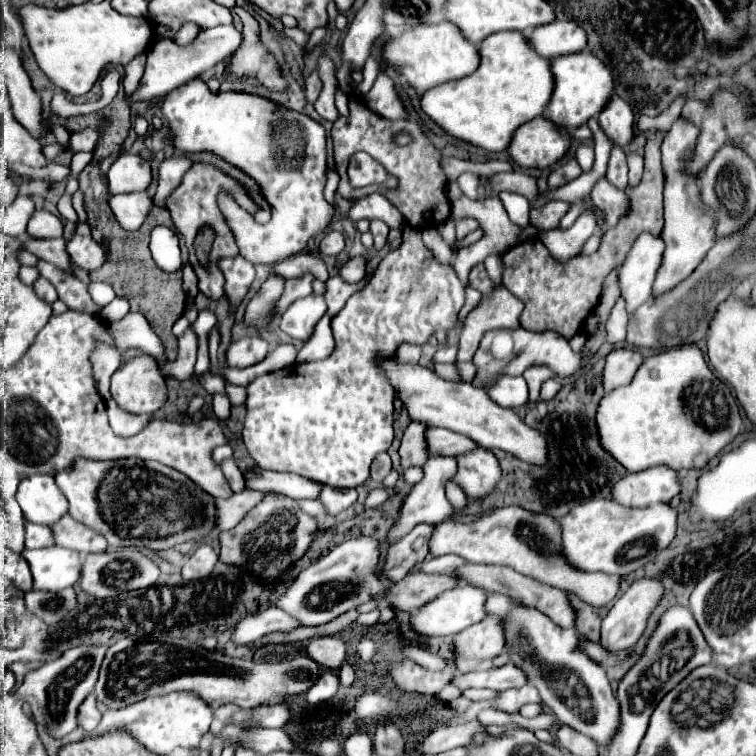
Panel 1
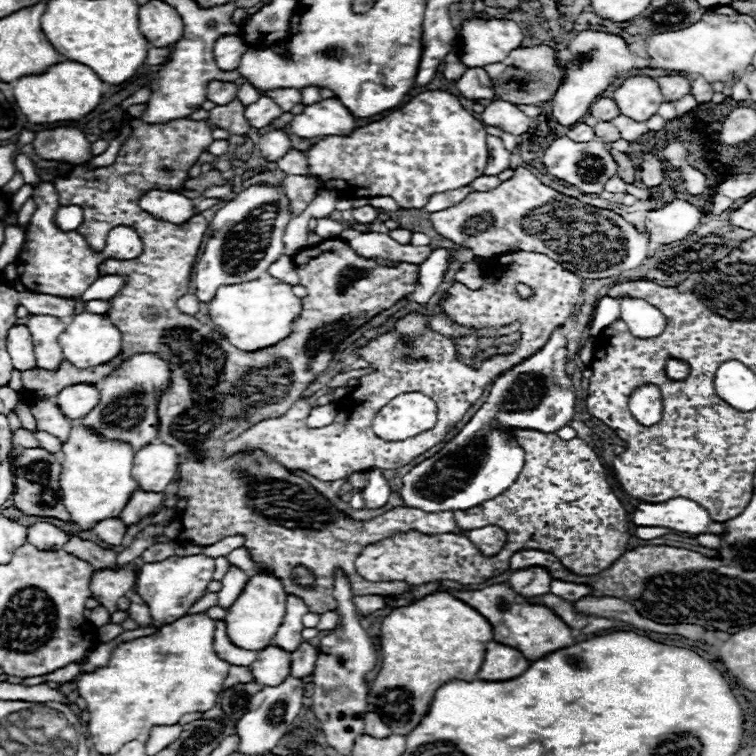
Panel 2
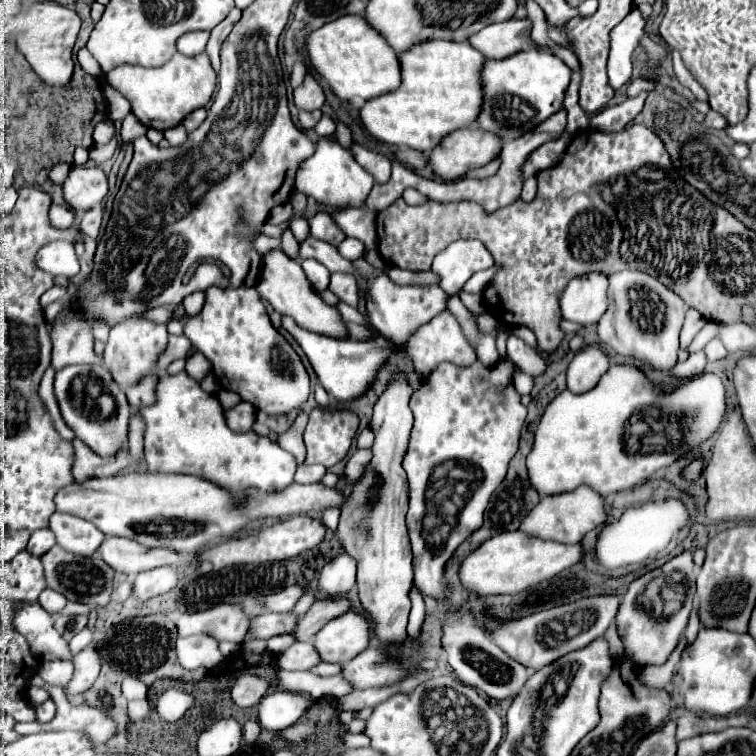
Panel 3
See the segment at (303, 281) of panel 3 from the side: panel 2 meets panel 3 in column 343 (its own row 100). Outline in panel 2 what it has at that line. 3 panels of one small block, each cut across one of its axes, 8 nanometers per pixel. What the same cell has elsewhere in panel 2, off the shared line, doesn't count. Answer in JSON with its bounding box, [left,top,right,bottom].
[290,98,356,138]

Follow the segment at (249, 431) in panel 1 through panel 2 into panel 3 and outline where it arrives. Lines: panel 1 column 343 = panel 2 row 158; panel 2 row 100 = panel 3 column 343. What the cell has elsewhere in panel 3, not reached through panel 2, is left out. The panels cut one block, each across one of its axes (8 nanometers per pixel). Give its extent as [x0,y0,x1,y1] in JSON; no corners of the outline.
[304,406,360,468]

